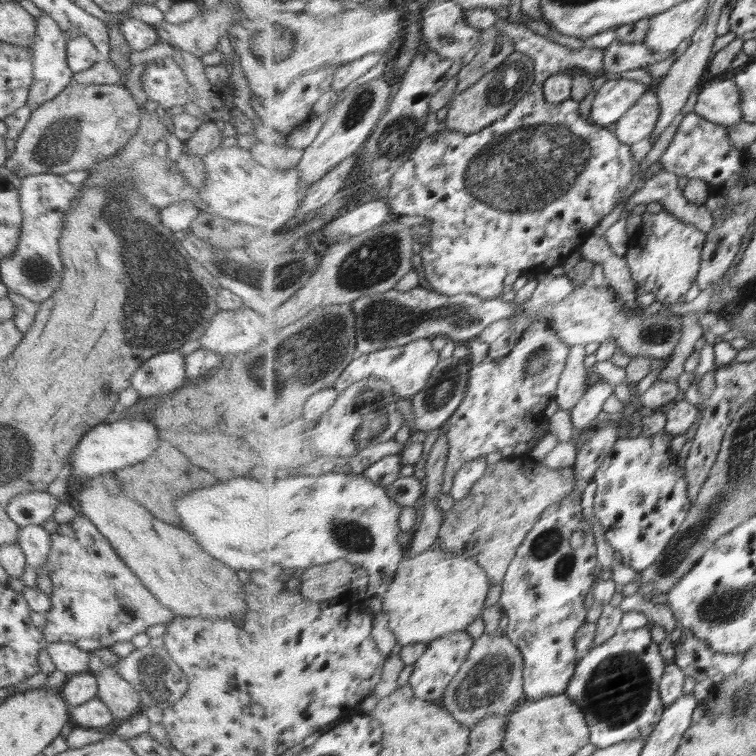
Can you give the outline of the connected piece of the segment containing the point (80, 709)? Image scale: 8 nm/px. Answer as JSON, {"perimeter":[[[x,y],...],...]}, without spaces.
{"perimeter":[[[97,696],[78,706],[69,706],[69,715],[73,725],[84,729],[108,726],[114,722],[109,708]]]}

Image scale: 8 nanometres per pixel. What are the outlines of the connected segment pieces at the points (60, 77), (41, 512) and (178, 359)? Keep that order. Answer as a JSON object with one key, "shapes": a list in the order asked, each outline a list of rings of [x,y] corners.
{"shapes":[[[[43,12],[41,16],[34,16],[36,21],[36,37],[31,47],[33,55],[33,81],[28,96],[28,104],[30,109],[36,110],[44,102],[53,100],[68,84],[73,80],[73,73],[66,64],[66,41],[65,33],[62,32],[60,26],[49,15]]],[[[47,491],[24,493],[16,495],[4,508],[8,518],[20,527],[42,525],[52,518],[60,504],[74,504],[71,498],[72,495],[69,495],[67,499],[60,500]]],[[[176,349],[146,359],[134,371],[130,387],[140,397],[155,398],[184,386],[186,382],[185,357]]]]}

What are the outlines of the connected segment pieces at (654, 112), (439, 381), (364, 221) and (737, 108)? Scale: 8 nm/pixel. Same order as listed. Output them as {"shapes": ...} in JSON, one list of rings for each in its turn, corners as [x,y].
{"shapes":[[[[657,90],[648,92],[624,118],[616,123],[616,133],[626,144],[646,140],[656,130],[662,115],[662,106]]],[[[457,345],[455,354],[441,360],[435,368],[428,386],[417,394],[412,402],[414,406],[415,430],[417,432],[432,432],[436,428],[447,425],[447,422],[456,414],[456,411],[462,406],[466,395],[468,394],[469,382],[472,369],[475,367],[472,361],[472,355],[468,345]]],[[[384,200],[361,204],[358,208],[354,206],[350,212],[345,212],[326,226],[323,230],[325,244],[338,241],[340,235],[351,237],[383,225],[391,218],[390,210],[391,206]]],[[[712,80],[699,94],[695,112],[712,122],[730,127],[745,121],[742,92],[736,80]]]]}

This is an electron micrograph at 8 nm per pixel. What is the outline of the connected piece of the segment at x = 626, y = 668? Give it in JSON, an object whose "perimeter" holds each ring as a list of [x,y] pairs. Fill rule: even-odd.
{"perimeter":[[[648,626],[628,631],[619,630],[608,642],[593,647],[588,655],[580,659],[567,693],[586,713],[592,728],[592,744],[606,748],[630,739],[646,739],[652,736],[667,708],[662,698],[662,681],[667,667],[660,646],[653,639],[653,631]]]}

